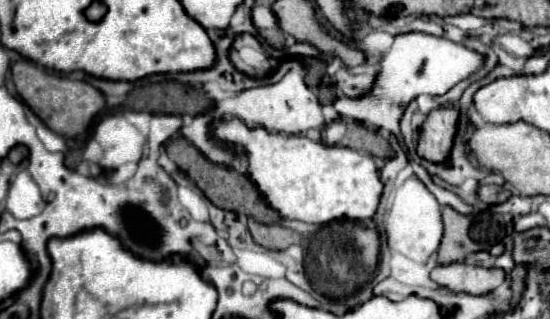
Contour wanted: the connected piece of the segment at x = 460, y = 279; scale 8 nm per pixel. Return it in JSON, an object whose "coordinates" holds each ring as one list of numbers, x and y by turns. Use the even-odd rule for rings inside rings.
{"coordinates":[[455,262,455,264,433,268,431,278,439,286,449,288,453,292,489,294,505,280,505,270,471,266,471,264,465,264,465,262]]}

